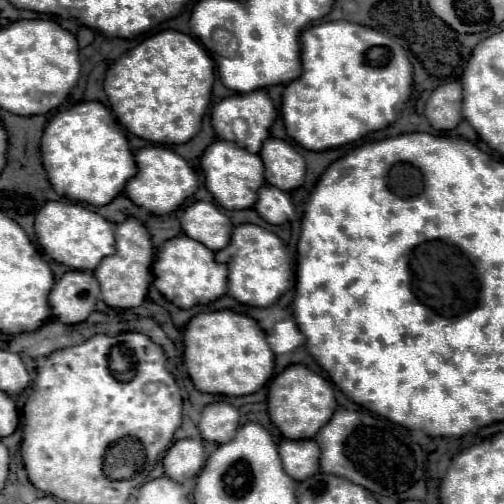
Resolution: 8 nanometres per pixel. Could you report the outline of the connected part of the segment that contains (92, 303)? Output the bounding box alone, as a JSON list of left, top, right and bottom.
[50,270,100,324]

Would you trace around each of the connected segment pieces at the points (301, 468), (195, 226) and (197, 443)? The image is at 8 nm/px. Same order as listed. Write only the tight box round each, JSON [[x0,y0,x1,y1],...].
[[278,440,320,482],[180,202,232,250],[162,438,206,484]]

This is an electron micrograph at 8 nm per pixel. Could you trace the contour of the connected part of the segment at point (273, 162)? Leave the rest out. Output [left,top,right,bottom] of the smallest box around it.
[262,138,306,192]

